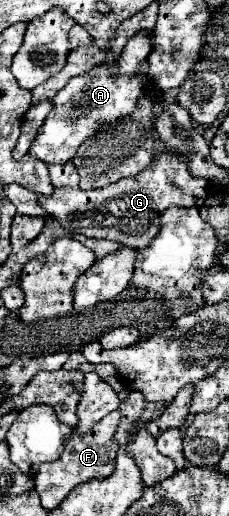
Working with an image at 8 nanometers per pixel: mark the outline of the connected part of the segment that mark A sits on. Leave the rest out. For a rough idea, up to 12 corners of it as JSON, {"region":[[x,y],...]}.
{"region":[[152,32],[56,92],[28,152],[66,164],[102,124],[130,116]]}

